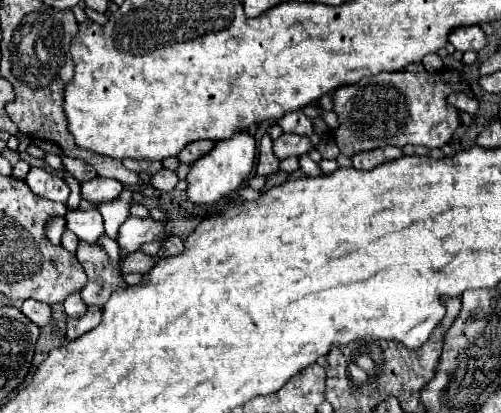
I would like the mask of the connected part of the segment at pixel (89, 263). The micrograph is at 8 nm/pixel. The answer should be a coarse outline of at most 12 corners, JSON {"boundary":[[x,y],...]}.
{"boundary":[[106,234],[80,240],[76,258],[88,276],[80,292],[102,308],[126,286],[120,250]]}

